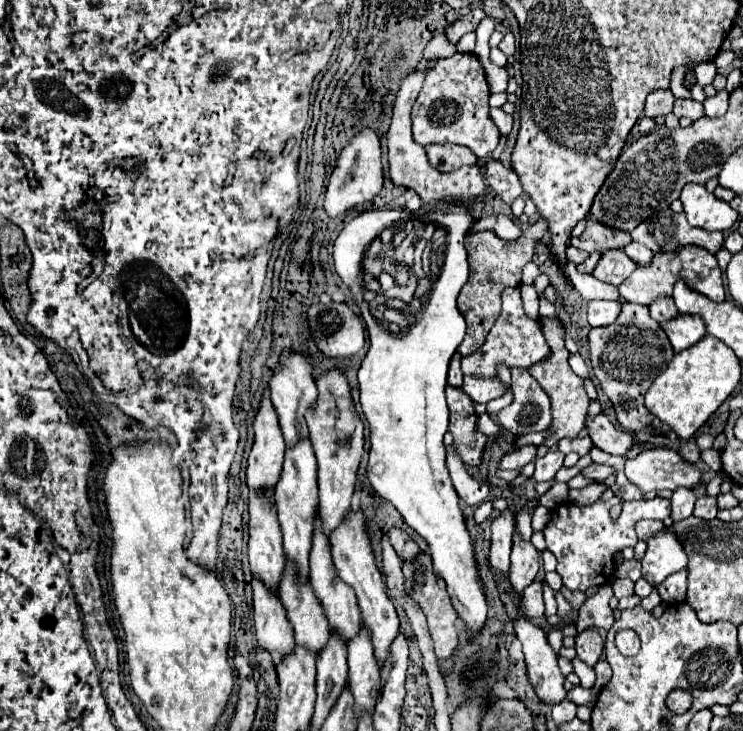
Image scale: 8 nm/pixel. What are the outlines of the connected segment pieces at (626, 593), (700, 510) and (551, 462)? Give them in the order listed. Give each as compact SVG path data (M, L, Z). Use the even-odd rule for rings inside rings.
M614 579L612 581L612 591L614 591L616 599L630 597L630 595L634 595L634 581L630 581L630 579Z
M700 497L696 501L696 507L694 507L694 517L700 517L704 521L710 521L710 519L716 519L716 513L718 513L718 507L716 507L716 497Z
M548 451L544 457L536 457L534 465L534 481L550 481L556 471L562 467L562 461L564 461L564 453L560 451Z

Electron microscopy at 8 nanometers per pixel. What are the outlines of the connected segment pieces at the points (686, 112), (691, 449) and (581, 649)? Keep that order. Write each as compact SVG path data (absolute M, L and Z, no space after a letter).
M676 99L672 113L674 113L678 119L690 117L692 121L696 121L696 119L702 117L702 103L698 103L698 101L694 101L694 99L686 99L686 101Z
M688 439L680 445L680 451L678 451L688 463L696 463L700 459L700 447L696 445L694 439Z
M586 629L584 633L580 633L576 637L576 651L584 663L594 667L598 663L598 659L602 657L602 651L604 651L602 635L596 629Z

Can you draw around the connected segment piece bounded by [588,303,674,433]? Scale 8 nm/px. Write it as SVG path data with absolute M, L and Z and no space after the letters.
M622 303L620 317L606 327L596 327L588 335L590 359L594 375L598 377L602 391L616 409L618 423L624 431L650 431L654 417L644 407L644 395L652 381L668 367L674 357L672 345L664 329L650 317L648 307Z

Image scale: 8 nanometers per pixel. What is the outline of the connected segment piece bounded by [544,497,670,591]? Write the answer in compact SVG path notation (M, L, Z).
M618 497L610 501L596 501L592 505L580 507L574 503L564 503L552 509L552 519L544 527L544 537L548 551L558 559L556 573L562 577L564 587L572 591L586 591L594 585L608 583L610 575L614 575L614 555L624 547L634 547L638 537L634 533L634 525L640 519L666 519L670 515L670 501L654 497L650 501L622 501L622 515L618 521L608 517L610 507L620 503Z

